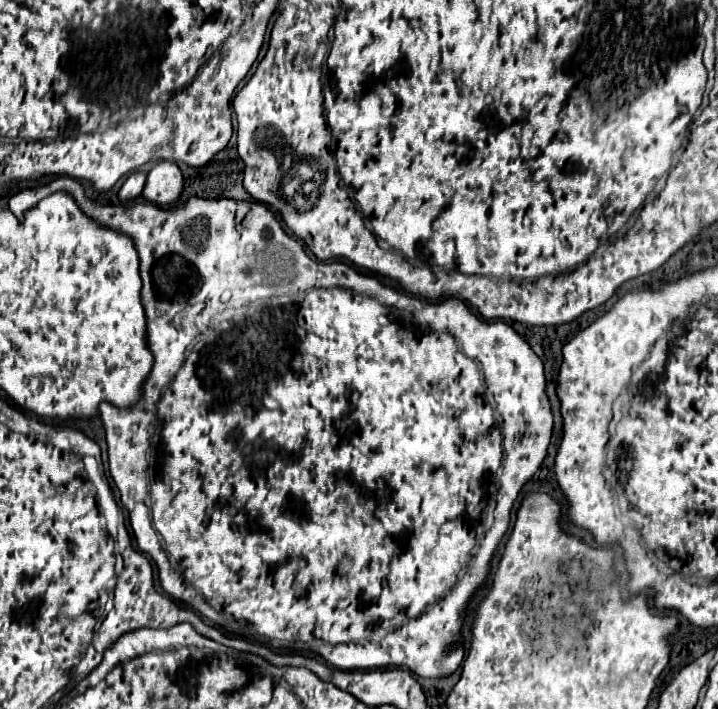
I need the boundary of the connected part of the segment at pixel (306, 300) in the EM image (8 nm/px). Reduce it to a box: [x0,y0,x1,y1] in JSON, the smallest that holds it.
[8,176,554,680]

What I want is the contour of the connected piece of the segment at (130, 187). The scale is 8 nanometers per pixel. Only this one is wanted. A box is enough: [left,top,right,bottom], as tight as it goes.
[118,172,146,202]

